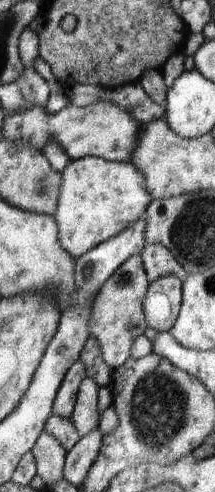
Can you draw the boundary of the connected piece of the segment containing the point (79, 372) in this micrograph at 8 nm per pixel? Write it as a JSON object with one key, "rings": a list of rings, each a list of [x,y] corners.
{"rings":[[[77,359],[71,368],[67,370],[59,386],[59,392],[55,396],[53,402],[52,413],[61,418],[69,420],[72,417],[75,403],[77,402],[77,392],[79,392],[79,384],[83,382],[83,378],[87,377],[87,370],[85,364]]]}

